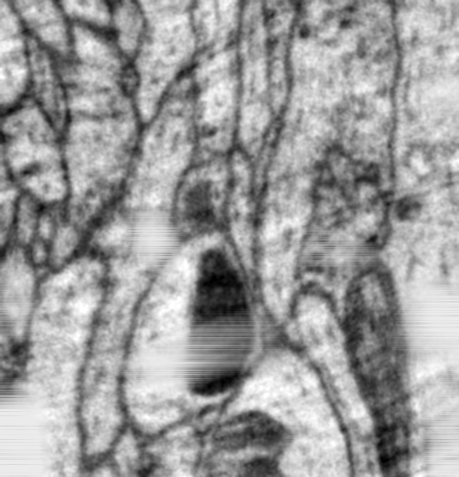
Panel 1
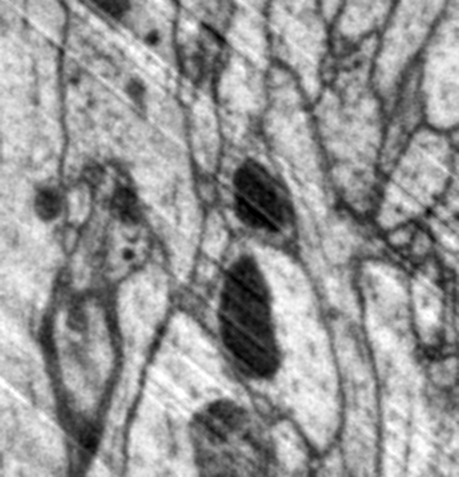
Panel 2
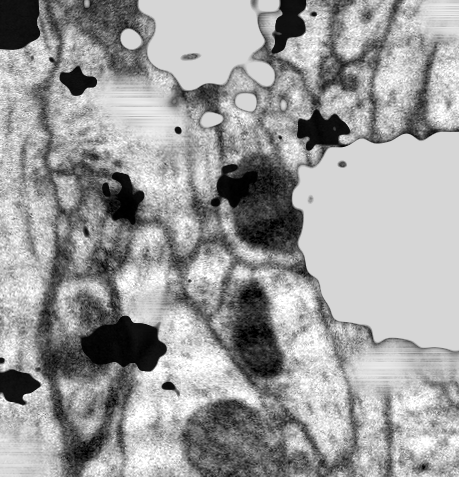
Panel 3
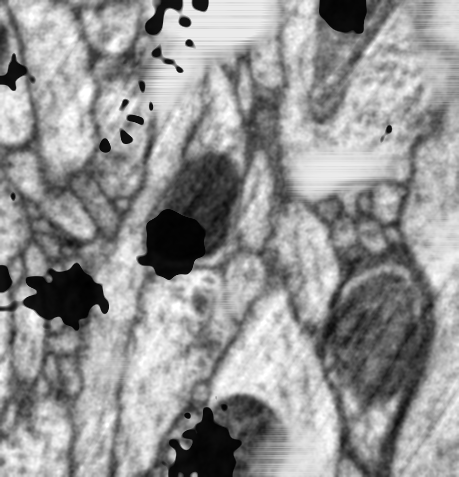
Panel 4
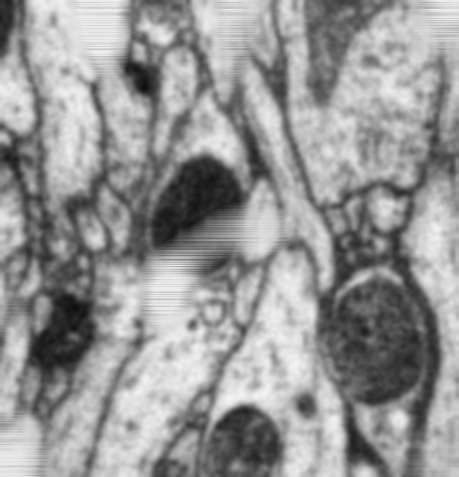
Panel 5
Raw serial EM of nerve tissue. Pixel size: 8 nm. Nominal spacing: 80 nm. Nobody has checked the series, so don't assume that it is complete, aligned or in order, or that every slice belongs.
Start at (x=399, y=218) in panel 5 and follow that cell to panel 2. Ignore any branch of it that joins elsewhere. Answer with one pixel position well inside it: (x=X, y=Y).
(x=78, y=198)

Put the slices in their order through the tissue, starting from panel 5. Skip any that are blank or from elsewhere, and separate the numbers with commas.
5, 4, 3, 2, 1

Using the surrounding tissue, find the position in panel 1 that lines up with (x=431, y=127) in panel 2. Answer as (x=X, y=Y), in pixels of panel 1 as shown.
(x=25, y=114)

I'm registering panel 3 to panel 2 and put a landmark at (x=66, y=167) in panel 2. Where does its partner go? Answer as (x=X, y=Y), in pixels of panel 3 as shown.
(x=57, y=156)

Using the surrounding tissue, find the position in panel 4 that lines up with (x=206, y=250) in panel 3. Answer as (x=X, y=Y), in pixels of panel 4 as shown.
(x=248, y=250)

